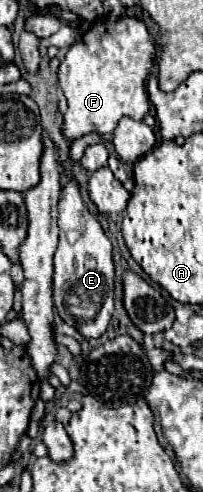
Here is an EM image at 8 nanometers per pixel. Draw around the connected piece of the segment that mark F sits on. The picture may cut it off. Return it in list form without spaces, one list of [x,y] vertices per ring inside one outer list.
[[[101,17],[93,27],[69,47],[59,65],[59,83],[67,99],[61,133],[67,141],[81,139],[87,133],[113,133],[121,117],[141,121],[149,111],[145,79],[153,67],[155,45],[143,21],[121,17],[117,23]]]

